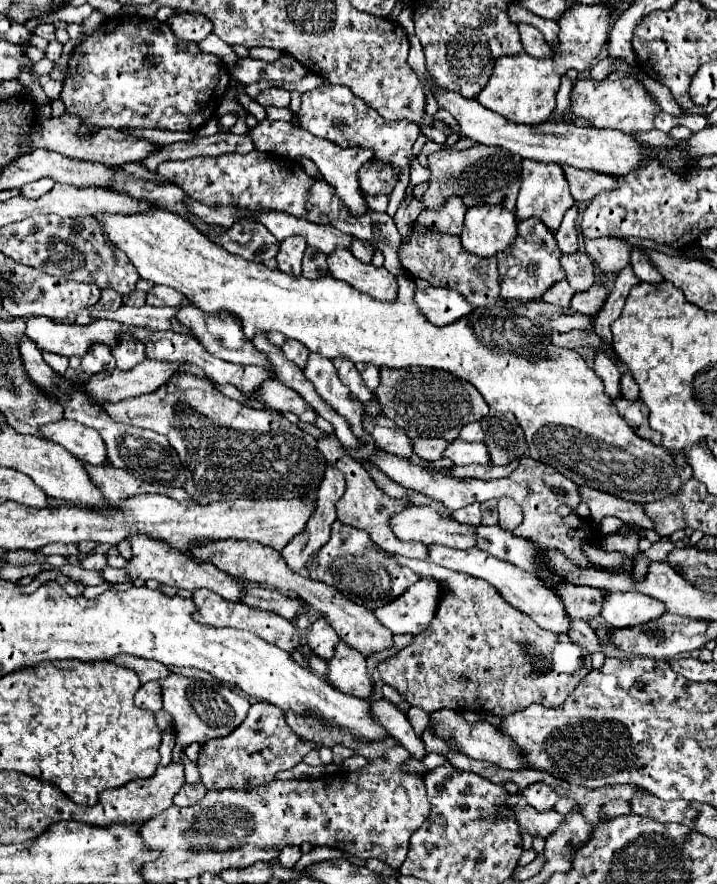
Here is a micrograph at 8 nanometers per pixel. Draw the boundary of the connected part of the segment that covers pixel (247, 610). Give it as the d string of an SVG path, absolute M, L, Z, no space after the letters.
M197 589L193 591L193 601L195 601L195 621L203 623L203 625L211 625L211 627L235 627L235 629L247 629L251 633L255 633L257 637L293 653L299 645L299 631L295 633L295 627L283 619L281 615L273 613L273 611L263 611L263 609L255 609L249 607L245 603L233 603L227 599L221 599L219 595L207 591L207 589Z

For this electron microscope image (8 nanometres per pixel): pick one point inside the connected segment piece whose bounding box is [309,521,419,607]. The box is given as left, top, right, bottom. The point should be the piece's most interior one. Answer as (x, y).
(346, 563)

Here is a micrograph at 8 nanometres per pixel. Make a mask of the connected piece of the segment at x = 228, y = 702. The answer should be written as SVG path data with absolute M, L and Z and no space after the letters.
M171 673L171 677L163 677L159 685L163 691L163 709L175 717L175 725L179 731L171 763L183 763L181 755L191 743L225 737L227 733L231 733L247 717L247 711L251 707L243 695L213 681L205 683L203 679L187 679L183 675Z

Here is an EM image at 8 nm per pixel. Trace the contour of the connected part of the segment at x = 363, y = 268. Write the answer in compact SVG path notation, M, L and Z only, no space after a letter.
M339 247L335 253L331 253L327 257L327 265L329 265L331 277L349 283L357 291L367 293L367 295L375 297L377 301L391 303L397 297L399 285L397 285L395 275L391 275L385 267L375 267L371 263L369 265L361 263L347 249Z

